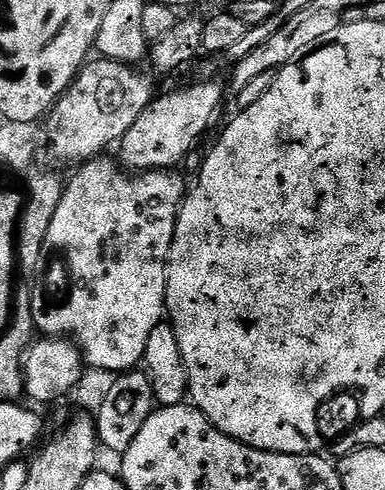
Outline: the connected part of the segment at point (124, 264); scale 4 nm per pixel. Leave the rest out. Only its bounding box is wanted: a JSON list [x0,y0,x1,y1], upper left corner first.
[33,157,187,373]

